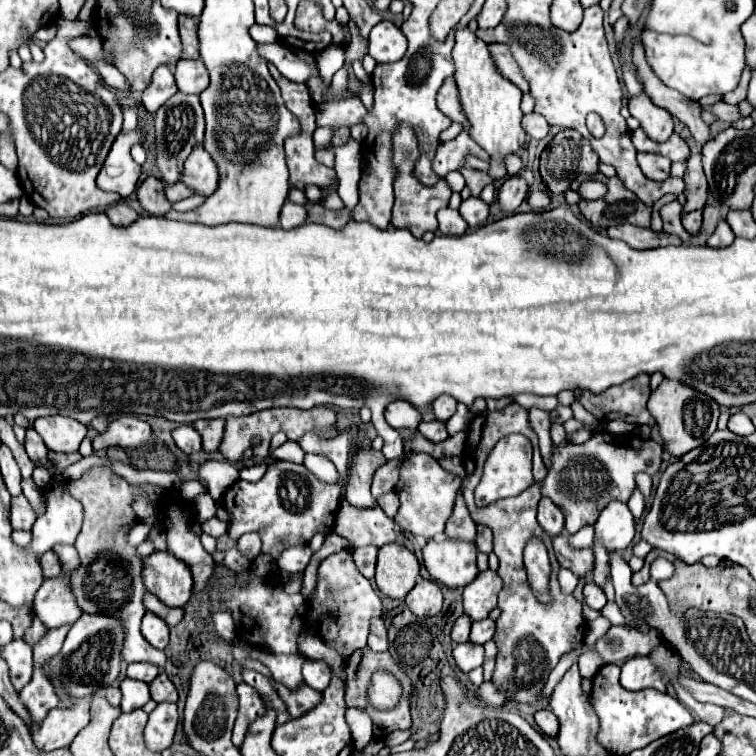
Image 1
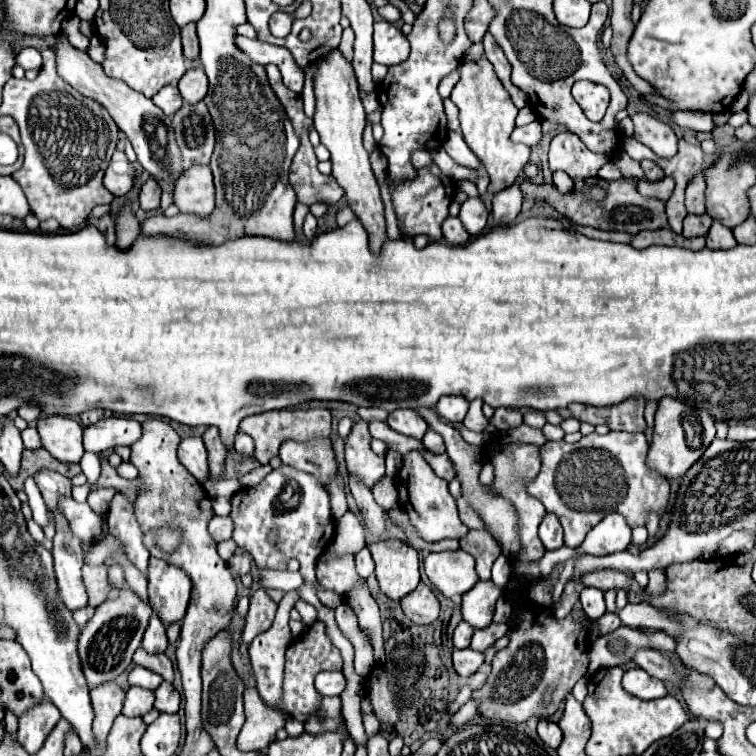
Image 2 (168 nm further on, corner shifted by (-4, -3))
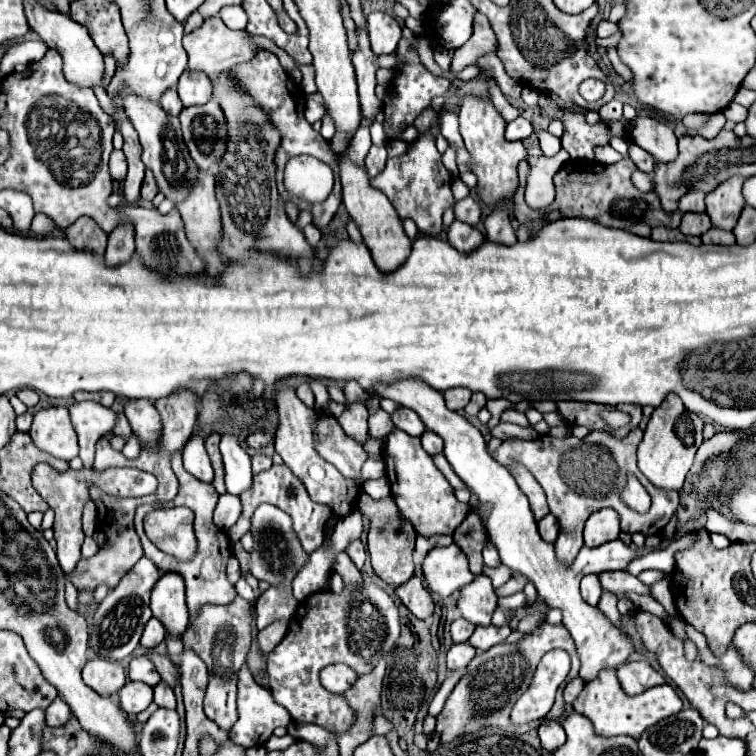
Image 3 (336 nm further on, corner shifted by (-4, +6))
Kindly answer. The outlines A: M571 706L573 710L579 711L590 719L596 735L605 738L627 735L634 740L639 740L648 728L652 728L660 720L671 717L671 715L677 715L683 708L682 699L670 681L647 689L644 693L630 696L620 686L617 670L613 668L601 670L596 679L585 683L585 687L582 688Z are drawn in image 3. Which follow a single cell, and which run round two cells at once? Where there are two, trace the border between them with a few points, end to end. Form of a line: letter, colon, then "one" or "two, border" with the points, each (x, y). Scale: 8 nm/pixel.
A: one

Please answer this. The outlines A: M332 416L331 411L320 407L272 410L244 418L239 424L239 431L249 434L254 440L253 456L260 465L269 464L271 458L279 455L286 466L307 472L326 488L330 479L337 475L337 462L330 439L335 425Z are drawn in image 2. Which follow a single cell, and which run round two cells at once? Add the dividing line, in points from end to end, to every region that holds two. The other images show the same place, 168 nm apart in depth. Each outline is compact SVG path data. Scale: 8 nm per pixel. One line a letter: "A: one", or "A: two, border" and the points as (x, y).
A: two, border (329, 438), (315, 437), (306, 440), (288, 438), (279, 446), (279, 454)

